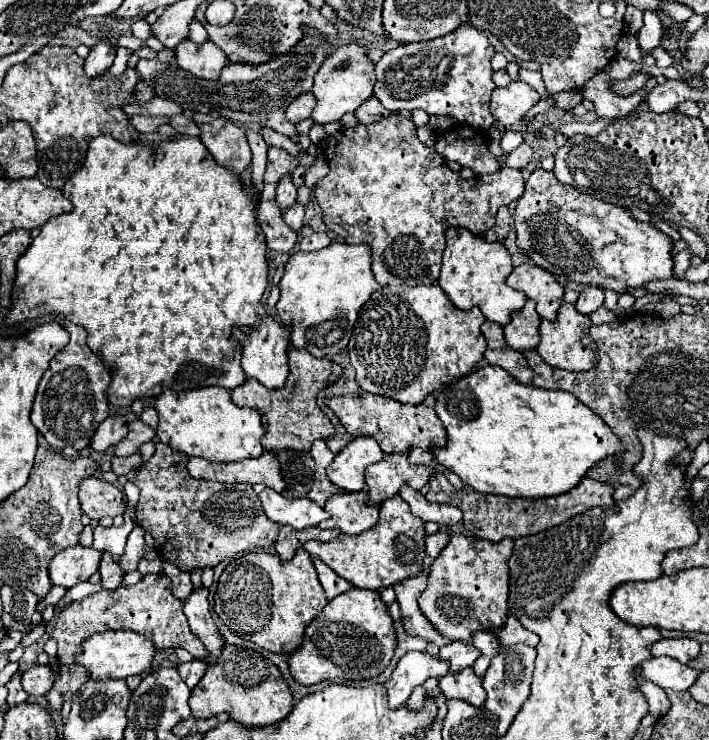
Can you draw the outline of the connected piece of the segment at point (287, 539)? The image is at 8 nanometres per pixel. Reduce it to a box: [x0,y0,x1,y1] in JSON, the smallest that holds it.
[276,525,324,561]

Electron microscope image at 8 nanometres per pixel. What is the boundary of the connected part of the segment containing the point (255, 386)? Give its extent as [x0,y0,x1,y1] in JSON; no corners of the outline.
[232,349,342,451]

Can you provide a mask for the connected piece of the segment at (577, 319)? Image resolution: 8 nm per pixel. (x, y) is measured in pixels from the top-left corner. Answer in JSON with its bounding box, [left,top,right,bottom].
[536,303,598,373]

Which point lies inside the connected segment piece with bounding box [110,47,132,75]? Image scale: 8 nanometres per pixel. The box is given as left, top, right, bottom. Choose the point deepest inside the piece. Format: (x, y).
(122, 55)

